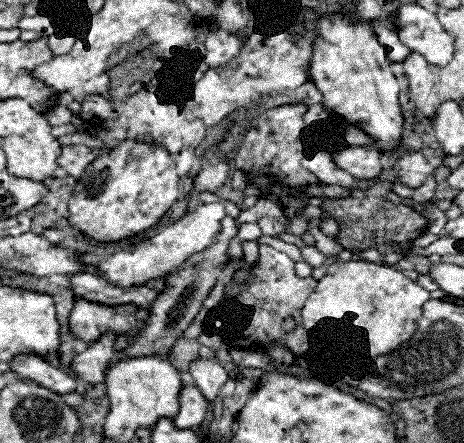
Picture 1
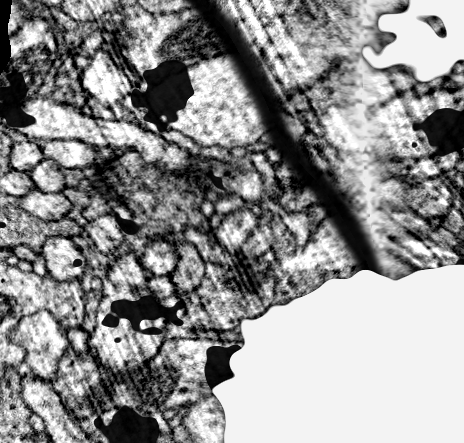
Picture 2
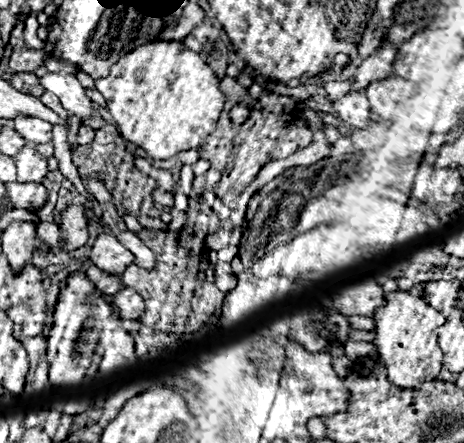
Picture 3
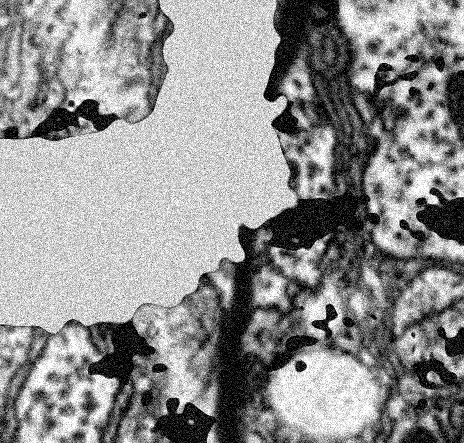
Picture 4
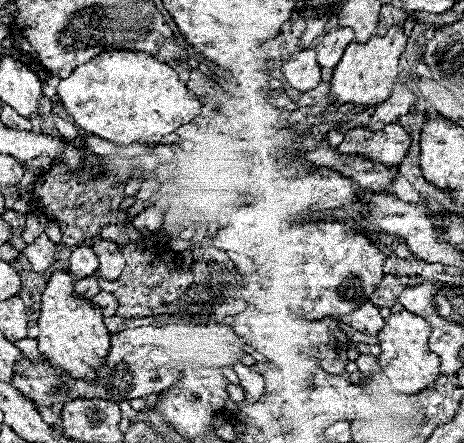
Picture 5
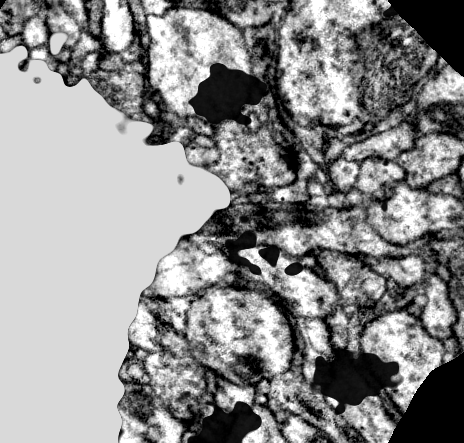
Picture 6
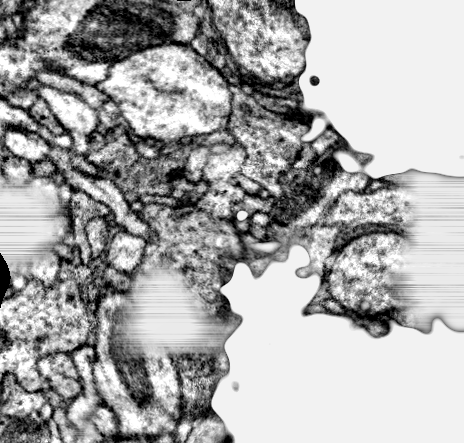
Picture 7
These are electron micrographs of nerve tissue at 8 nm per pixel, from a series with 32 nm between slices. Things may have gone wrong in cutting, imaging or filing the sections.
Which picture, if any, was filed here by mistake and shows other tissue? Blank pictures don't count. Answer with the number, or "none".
4

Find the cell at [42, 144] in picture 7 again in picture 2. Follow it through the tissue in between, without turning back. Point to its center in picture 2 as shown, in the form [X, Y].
[72, 154]

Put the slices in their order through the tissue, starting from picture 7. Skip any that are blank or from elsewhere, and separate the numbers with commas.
7, 6, 3, 1, 5, 2

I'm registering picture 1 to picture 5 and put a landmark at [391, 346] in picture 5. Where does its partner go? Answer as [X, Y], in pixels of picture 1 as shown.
[41, 140]

